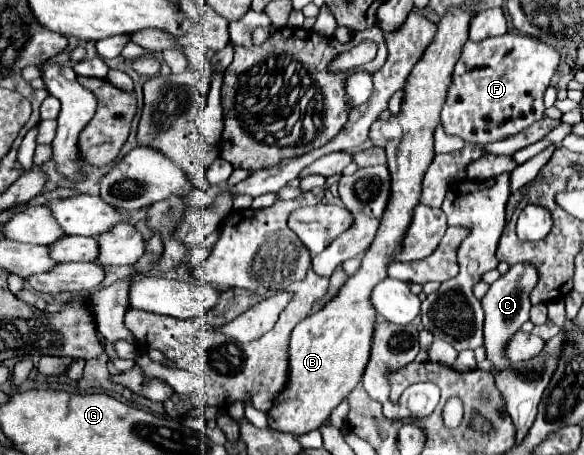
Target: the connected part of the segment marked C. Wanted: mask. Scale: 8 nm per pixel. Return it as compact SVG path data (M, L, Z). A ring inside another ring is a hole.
M515 264L509 268L509 272L503 278L499 278L497 282L491 284L489 292L481 300L483 310L485 310L485 342L483 342L483 346L487 352L487 360L493 362L493 366L499 370L507 370L511 366L511 362L507 358L507 346L509 346L509 340L521 328L521 324L529 320L529 308L531 308L529 292L533 290L535 282L537 282L537 270L533 266Z

